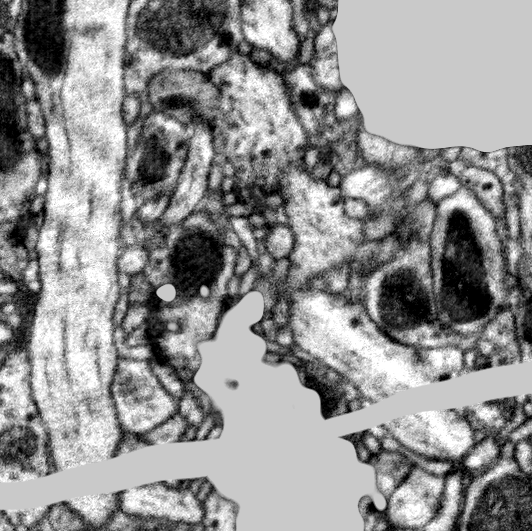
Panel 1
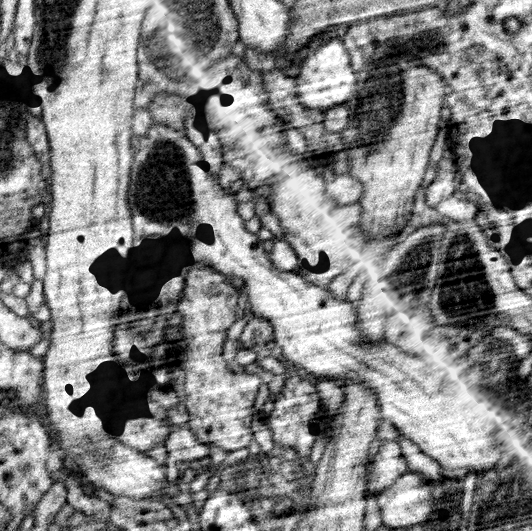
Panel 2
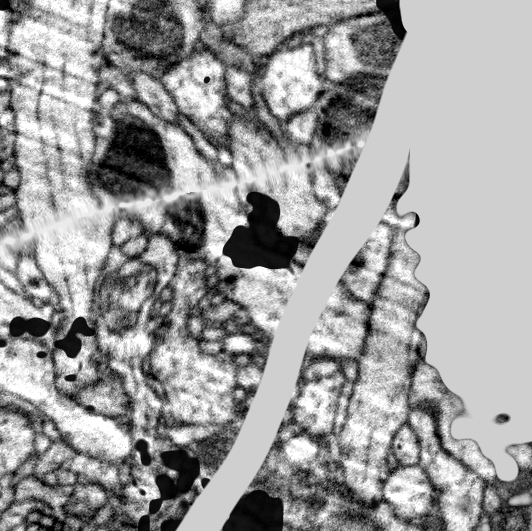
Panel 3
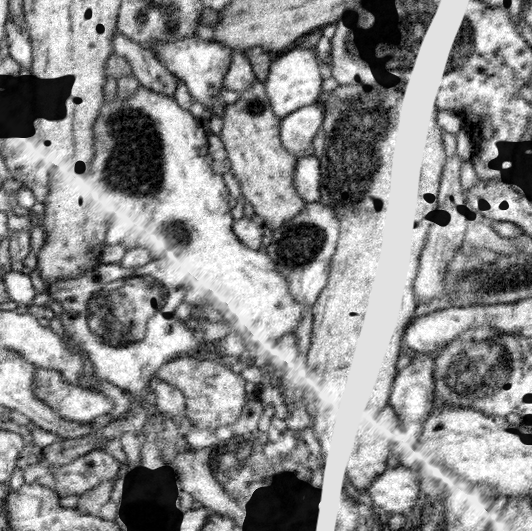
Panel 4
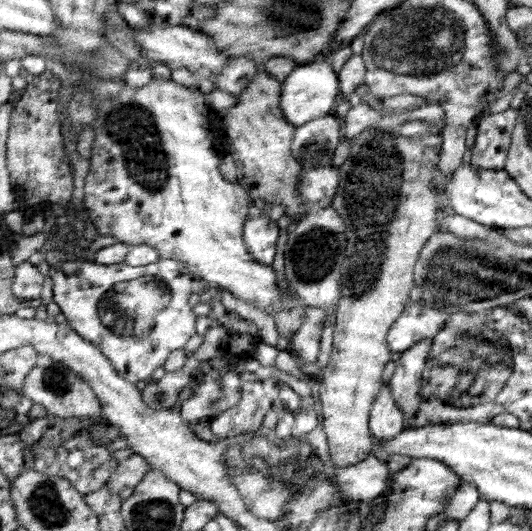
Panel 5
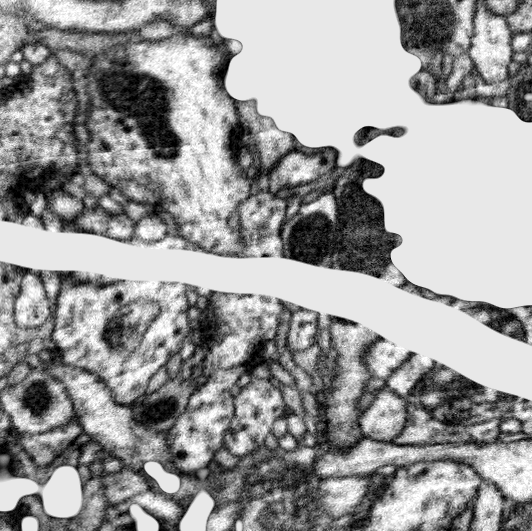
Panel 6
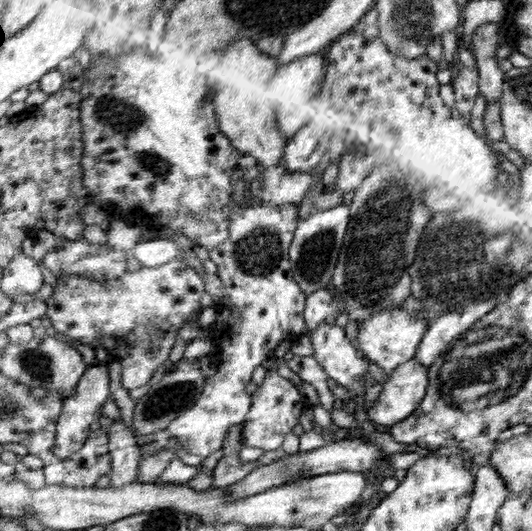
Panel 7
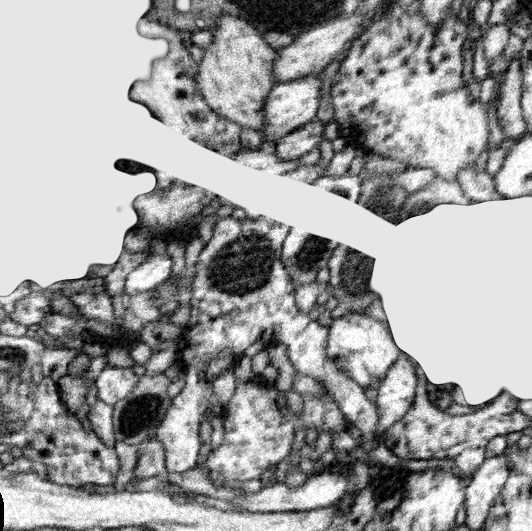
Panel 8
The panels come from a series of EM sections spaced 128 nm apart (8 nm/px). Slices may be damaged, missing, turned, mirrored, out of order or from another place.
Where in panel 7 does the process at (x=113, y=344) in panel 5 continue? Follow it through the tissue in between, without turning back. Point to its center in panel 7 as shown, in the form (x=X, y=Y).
(x=137, y=317)

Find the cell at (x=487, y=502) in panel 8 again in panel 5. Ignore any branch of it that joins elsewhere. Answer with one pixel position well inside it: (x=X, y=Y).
(x=472, y=530)

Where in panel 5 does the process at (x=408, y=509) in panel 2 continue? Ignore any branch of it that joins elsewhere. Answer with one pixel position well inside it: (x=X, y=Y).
(x=365, y=482)

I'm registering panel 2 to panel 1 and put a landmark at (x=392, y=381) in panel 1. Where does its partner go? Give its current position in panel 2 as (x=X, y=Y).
(x=400, y=400)

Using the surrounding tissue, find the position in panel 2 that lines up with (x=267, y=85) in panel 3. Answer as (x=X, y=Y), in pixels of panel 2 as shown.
(x=293, y=83)

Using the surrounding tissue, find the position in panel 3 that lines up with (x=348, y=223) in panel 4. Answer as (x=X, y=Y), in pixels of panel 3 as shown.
(x=398, y=242)

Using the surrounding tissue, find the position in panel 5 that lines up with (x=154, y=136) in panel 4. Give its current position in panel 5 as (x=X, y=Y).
(x=168, y=143)

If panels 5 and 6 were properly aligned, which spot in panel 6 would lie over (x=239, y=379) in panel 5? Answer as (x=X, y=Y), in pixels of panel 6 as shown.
(x=235, y=392)

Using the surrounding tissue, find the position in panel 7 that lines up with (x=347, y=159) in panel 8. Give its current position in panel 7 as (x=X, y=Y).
(x=340, y=178)

